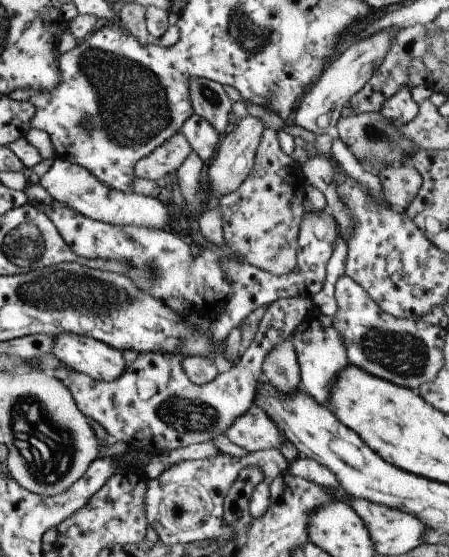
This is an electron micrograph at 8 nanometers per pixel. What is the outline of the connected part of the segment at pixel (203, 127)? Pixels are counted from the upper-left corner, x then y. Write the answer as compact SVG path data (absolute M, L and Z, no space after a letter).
M190 114L190 117L182 122L179 132L188 141L191 151L195 151L202 161L215 155L221 135L218 135L210 123L204 121L199 115Z

